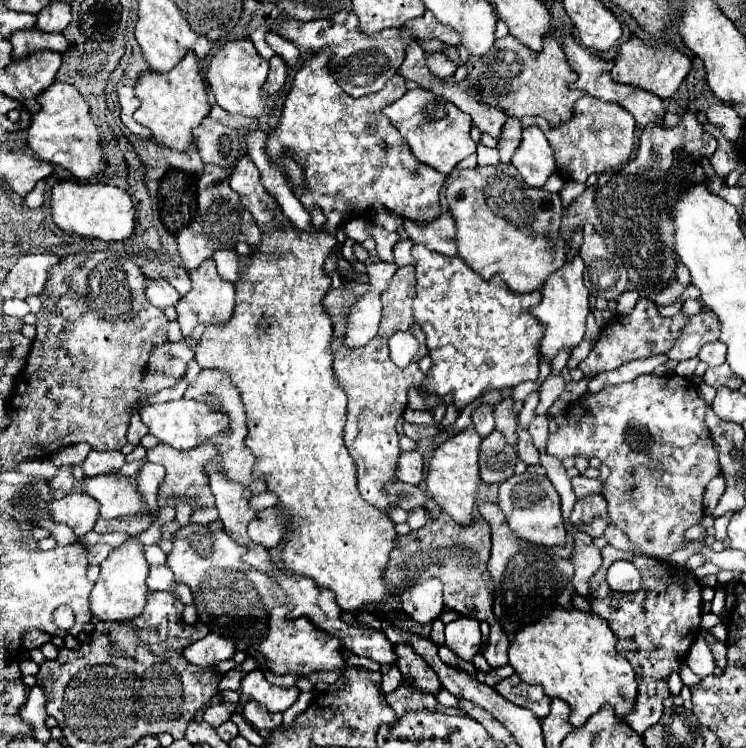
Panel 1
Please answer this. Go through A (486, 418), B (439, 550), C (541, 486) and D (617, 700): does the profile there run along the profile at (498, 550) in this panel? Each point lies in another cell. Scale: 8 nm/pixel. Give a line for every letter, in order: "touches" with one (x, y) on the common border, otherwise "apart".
A: apart
B: touches (492, 580)
C: touches (516, 534)
D: touches (541, 619)

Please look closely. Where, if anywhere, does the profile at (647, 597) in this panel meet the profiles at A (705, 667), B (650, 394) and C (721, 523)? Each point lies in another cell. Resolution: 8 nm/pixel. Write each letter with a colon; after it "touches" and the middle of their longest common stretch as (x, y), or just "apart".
A: touches (689, 647)
B: touches (657, 558)
C: apart

